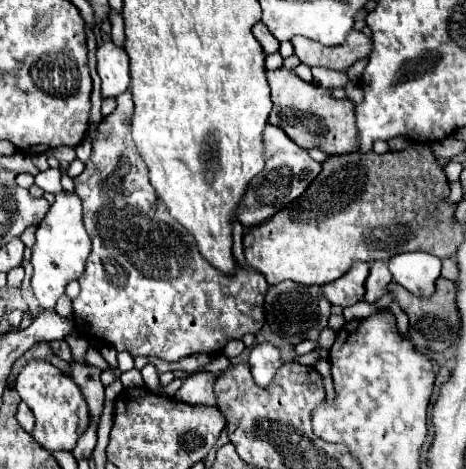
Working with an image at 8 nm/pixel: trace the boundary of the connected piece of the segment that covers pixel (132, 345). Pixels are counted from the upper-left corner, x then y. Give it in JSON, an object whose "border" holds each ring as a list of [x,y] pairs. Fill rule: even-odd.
{"border":[[[120,94],[116,110],[98,124],[98,136],[86,170],[74,178],[76,194],[84,206],[84,226],[92,240],[92,254],[78,280],[82,290],[72,300],[74,322],[84,336],[112,344],[118,352],[126,350],[132,358],[148,356],[176,362],[198,352],[218,354],[230,340],[240,340],[244,334],[256,334],[262,328],[268,282],[260,272],[242,268],[232,278],[226,278],[200,256],[194,238],[174,222],[148,182],[146,164],[130,136],[132,110],[132,94]]]}

